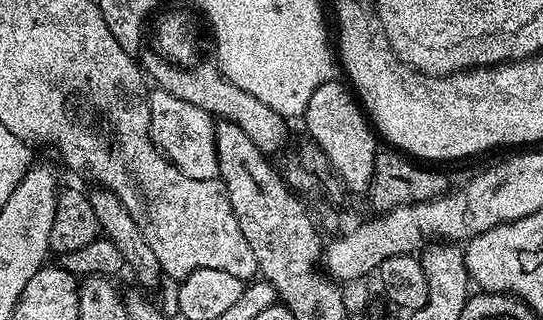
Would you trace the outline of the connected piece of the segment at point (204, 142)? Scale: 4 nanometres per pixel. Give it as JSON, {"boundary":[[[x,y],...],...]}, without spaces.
{"boundary":[[[158,87],[150,90],[147,102],[151,116],[151,137],[155,145],[164,155],[178,167],[182,173],[190,178],[201,175],[199,161],[203,165],[214,166],[215,159],[215,126],[216,118],[201,107],[193,107],[177,95]]]}

